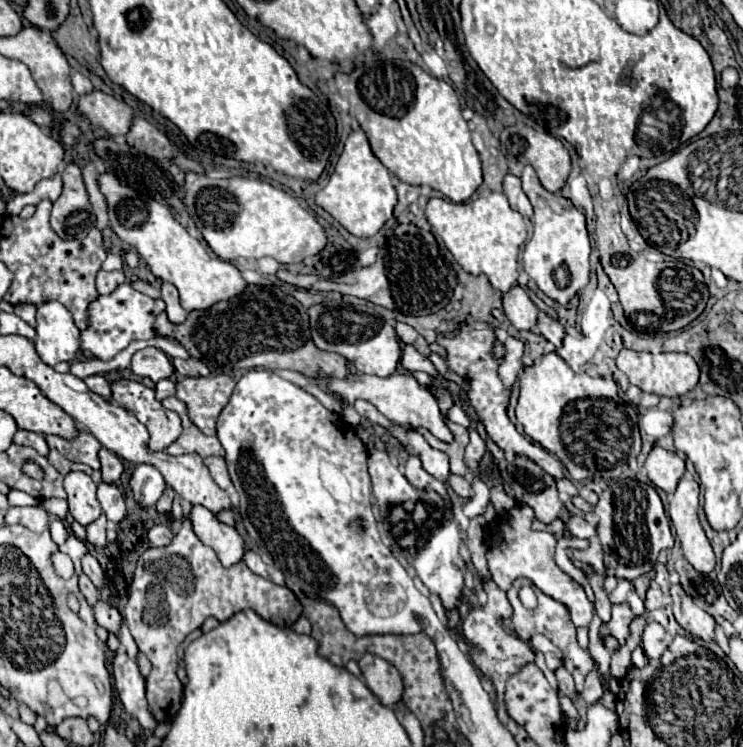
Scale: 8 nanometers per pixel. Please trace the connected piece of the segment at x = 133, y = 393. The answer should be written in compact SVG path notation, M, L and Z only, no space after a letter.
M133 380L113 382L111 390L113 402L133 412L135 418L147 426L151 434L151 450L165 450L181 436L183 428L179 416L163 408L163 404L155 398L155 390Z

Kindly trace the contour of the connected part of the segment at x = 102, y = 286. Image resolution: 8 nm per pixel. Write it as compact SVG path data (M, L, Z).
M101 270L97 274L97 290L99 290L99 294L111 294L123 282L125 282L123 272L105 272L105 270Z

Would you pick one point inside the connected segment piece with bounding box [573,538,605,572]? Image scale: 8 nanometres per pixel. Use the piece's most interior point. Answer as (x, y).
(593, 556)

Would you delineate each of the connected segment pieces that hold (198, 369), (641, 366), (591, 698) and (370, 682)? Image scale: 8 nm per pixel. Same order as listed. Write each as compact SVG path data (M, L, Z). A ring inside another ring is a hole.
M173 358L173 366L177 370L179 376L191 376L191 378L199 378L199 376L209 376L209 368L199 362L199 360L181 360L181 358Z
M625 348L617 356L617 368L629 378L631 384L657 396L683 396L691 392L699 382L699 366L689 354L677 354L677 352L651 354Z
M595 662L595 668L587 674L585 678L585 688L581 692L583 700L587 704L595 704L603 696L603 686L601 686L601 674L599 674L599 664Z
M365 654L359 660L363 678L367 688L385 704L395 704L397 700L401 700L403 694L403 680L401 674L389 664L383 662L383 658L373 656L373 654Z

